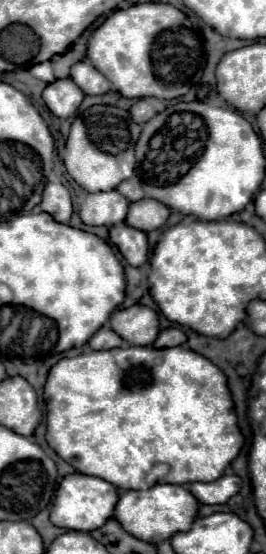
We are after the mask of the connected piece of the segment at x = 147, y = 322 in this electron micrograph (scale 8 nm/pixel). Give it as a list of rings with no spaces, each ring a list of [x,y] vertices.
[[[142,304],[116,310],[110,316],[112,330],[128,344],[150,346],[158,336],[158,314]]]

